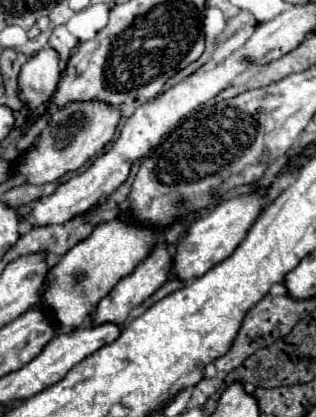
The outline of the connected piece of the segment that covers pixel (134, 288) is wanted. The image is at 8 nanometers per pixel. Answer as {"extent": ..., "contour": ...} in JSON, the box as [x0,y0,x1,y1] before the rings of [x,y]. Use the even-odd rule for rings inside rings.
{"extent":[92,245,172,325],"contour":[[[158,245],[152,255],[148,259],[144,259],[132,275],[124,277],[100,303],[98,303],[98,309],[96,309],[96,315],[92,319],[92,325],[100,325],[100,323],[116,323],[116,325],[124,325],[126,319],[128,319],[128,313],[132,307],[138,307],[142,301],[146,301],[166,279],[168,279],[168,273],[172,269],[172,255],[170,255],[170,249],[166,245]]]}

